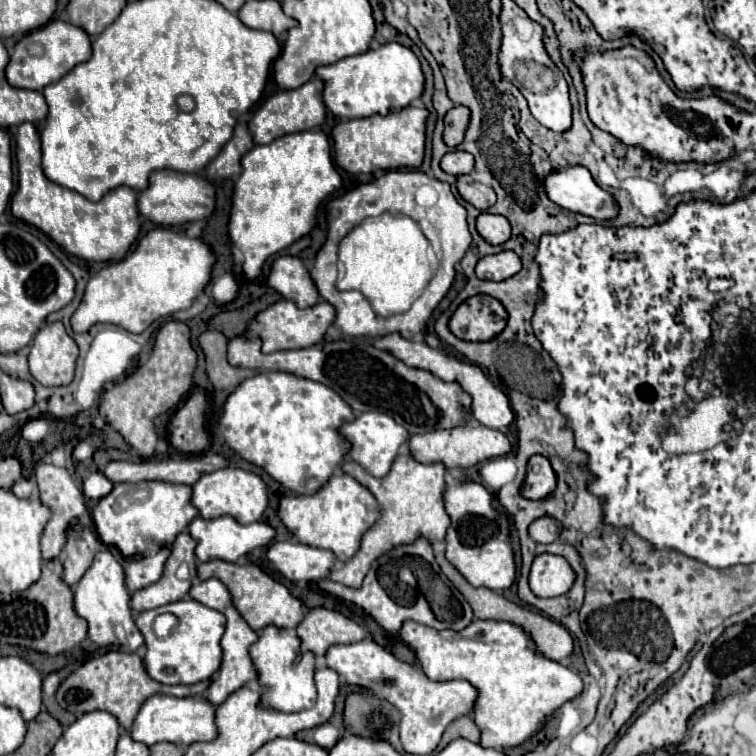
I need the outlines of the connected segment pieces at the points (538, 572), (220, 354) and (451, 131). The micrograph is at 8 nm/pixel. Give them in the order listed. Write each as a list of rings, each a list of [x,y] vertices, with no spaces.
[[[537,555],[531,567],[529,585],[537,597],[559,597],[575,583],[575,571],[569,561],[559,555]]]
[[[207,329],[199,337],[199,345],[205,353],[207,375],[215,389],[235,389],[247,377],[253,377],[253,369],[237,369],[227,363],[227,337],[221,331]]]
[[[455,107],[445,115],[443,139],[449,147],[457,147],[463,141],[469,121],[471,121],[471,111],[467,107]]]

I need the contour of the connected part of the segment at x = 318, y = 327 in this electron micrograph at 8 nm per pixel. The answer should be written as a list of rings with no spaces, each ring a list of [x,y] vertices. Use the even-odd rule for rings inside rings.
[[[281,299],[281,301],[273,303],[271,307],[267,307],[265,311],[261,311],[249,323],[247,333],[251,337],[259,337],[263,341],[263,353],[273,353],[273,351],[281,351],[281,349],[303,349],[303,347],[311,347],[311,345],[321,343],[327,327],[335,321],[335,317],[337,317],[335,307],[327,301],[319,301],[313,307],[299,309],[293,301]]]

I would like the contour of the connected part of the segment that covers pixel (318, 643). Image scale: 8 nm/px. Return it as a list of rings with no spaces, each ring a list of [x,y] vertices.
[[[317,607],[307,611],[303,621],[297,625],[297,635],[301,637],[303,651],[311,651],[321,657],[329,645],[361,641],[365,631],[361,625],[341,613]]]

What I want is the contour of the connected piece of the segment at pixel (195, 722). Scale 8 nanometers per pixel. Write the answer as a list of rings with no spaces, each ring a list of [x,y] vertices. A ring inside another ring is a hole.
[[[151,695],[139,709],[135,723],[131,727],[131,737],[145,745],[155,745],[161,741],[169,743],[197,743],[213,741],[217,737],[215,725],[215,705],[205,701],[205,697],[173,697],[173,695]]]

